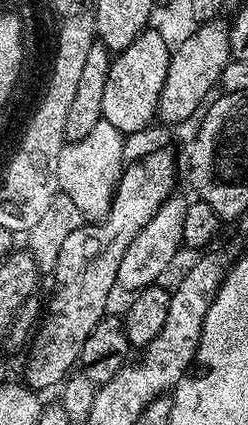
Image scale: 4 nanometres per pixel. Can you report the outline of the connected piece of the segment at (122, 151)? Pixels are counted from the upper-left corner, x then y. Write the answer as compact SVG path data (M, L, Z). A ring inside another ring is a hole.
M103 119L96 122L96 127L84 138L62 145L58 187L61 195L76 202L83 217L101 218L110 213L110 203L114 201L114 194L118 191L118 179L122 176L124 161L127 159L126 144L122 140L125 140L124 134L116 130L112 122Z

